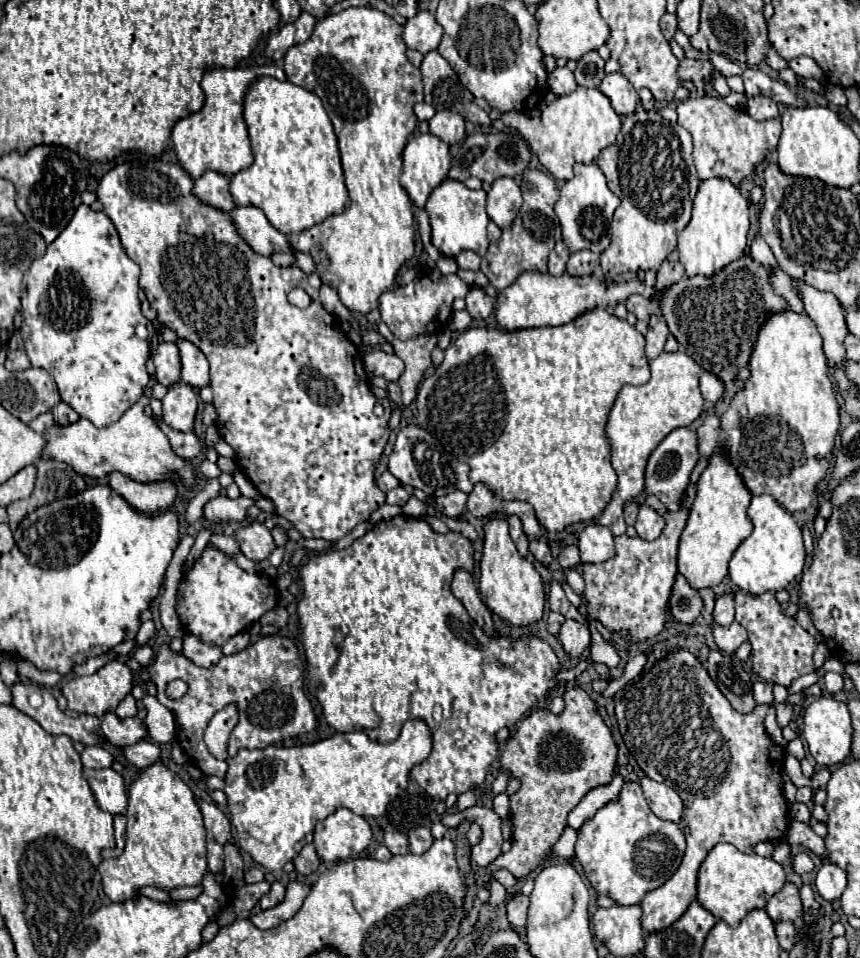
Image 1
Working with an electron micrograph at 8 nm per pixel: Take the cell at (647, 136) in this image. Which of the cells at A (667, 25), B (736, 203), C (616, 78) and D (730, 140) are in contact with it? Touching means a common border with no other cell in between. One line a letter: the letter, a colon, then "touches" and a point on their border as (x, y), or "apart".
A: apart
B: touches (691, 214)
C: touches (631, 113)
D: touches (692, 148)

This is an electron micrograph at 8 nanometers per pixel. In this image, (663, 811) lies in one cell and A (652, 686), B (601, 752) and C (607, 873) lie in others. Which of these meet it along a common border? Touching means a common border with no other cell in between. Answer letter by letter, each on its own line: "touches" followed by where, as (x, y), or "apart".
A: touches (672, 789)
B: apart
C: touches (652, 810)

